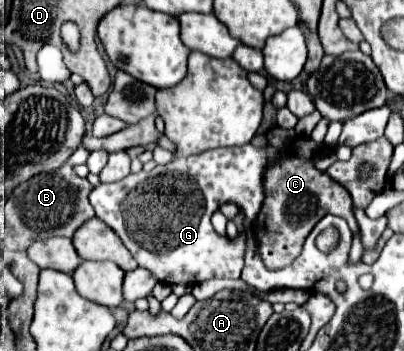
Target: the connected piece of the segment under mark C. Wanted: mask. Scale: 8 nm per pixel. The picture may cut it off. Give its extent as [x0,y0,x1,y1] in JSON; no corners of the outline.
[251,155,359,271]

